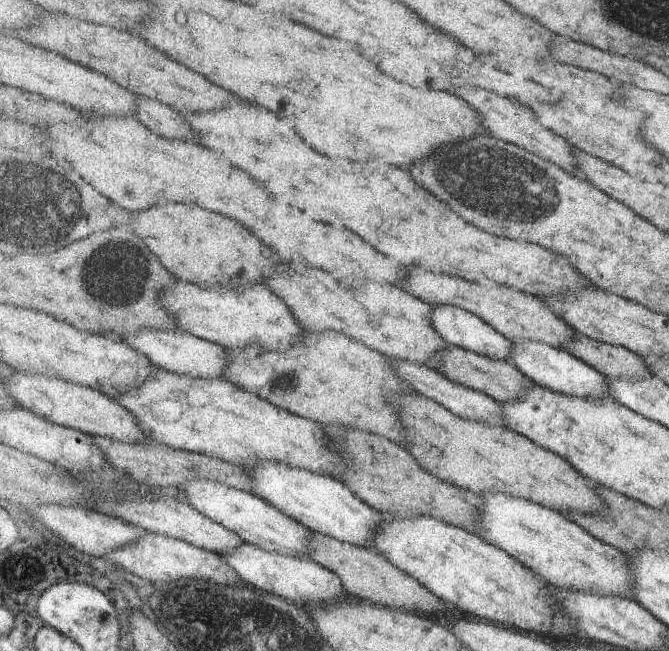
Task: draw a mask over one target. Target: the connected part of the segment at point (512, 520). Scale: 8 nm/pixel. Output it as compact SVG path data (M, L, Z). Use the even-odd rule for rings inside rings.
M486 492L483 496L485 510L479 535L493 546L506 550L511 556L515 556L545 582L563 590L591 592L591 594L615 596L615 598L635 598L631 593L635 588L636 579L633 568L631 568L630 556L621 548L615 547L612 543L603 542L559 511L541 506L536 502L496 492Z

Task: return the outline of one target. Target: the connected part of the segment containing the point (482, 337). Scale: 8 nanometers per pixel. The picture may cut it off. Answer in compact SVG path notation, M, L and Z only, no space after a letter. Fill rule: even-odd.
M440 305L433 307L433 328L443 336L443 339L453 347L461 347L465 350L475 352L487 358L495 358L495 360L505 360L505 362L513 361L513 345L514 342L503 336L495 327L487 324L479 316L475 316L472 312L467 312L464 308L455 305Z

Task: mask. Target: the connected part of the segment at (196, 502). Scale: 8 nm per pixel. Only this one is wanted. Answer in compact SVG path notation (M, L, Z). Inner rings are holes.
M193 480L180 490L184 493L184 502L224 527L235 531L245 543L283 556L310 558L311 547L314 544L312 531L291 516L284 514L263 497L243 490L235 490L212 480Z

